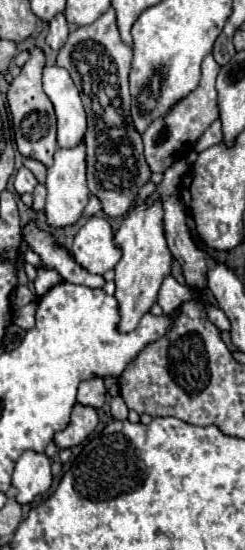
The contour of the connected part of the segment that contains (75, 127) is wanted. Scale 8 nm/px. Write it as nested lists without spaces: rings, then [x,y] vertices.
[[[60,66],[44,68],[44,92],[52,100],[58,116],[58,146],[74,148],[84,142],[86,112],[80,92],[74,86],[68,70]]]

